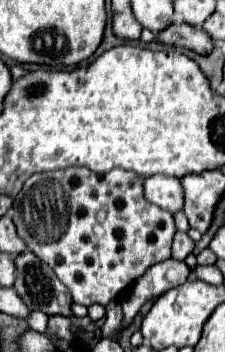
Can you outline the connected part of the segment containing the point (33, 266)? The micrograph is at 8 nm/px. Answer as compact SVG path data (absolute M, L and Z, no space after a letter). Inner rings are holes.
M26 251L16 257L16 283L18 295L32 311L46 315L72 315L72 297L56 273L42 263L34 253Z

